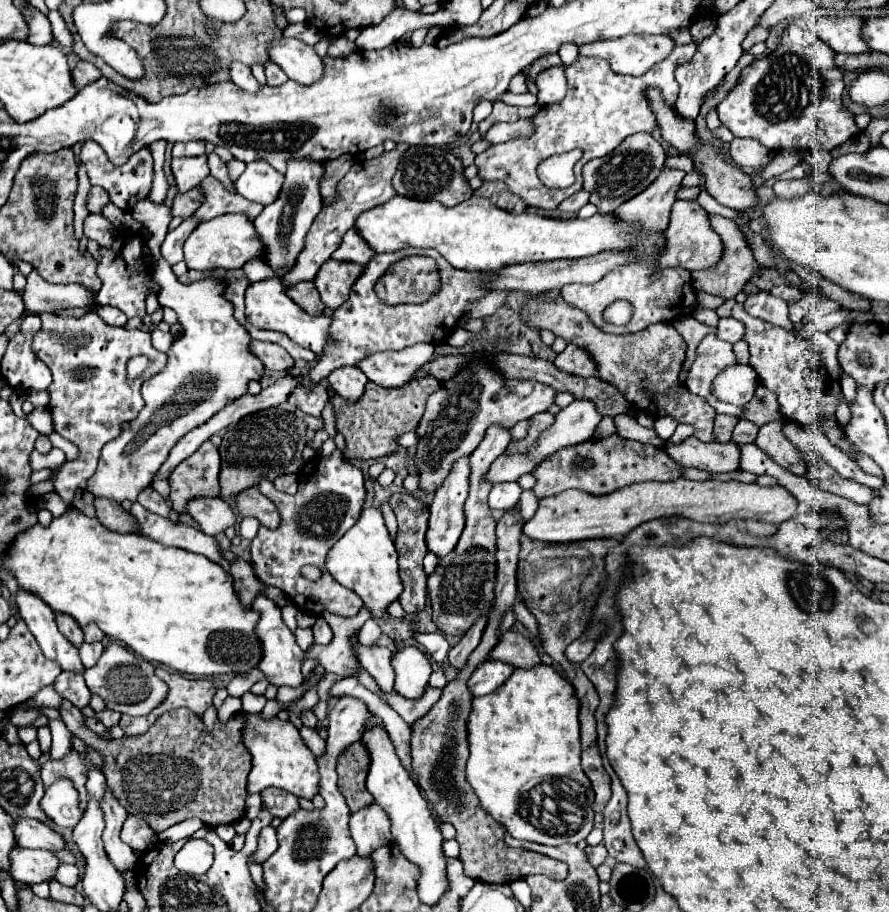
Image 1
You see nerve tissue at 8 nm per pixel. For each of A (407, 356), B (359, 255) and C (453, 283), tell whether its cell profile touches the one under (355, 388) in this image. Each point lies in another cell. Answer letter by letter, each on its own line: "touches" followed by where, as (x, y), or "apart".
A: touches (362, 372)
B: apart
C: touches (341, 366)

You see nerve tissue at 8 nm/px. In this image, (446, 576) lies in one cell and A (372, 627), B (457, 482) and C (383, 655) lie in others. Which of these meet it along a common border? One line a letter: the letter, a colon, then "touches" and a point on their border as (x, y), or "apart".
A: apart
B: touches (463, 509)
C: apart

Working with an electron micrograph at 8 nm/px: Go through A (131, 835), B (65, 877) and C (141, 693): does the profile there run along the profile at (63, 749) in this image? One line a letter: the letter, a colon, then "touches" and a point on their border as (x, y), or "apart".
A: apart
B: apart
C: apart

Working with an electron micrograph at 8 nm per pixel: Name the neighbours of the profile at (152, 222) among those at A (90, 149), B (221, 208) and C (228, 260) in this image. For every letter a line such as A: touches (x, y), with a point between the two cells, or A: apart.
A: touches (136, 202)
B: apart
C: apart

